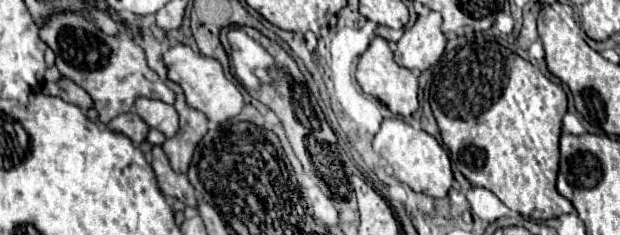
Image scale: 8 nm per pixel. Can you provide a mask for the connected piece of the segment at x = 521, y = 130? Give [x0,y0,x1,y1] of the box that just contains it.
[429,41,573,219]

